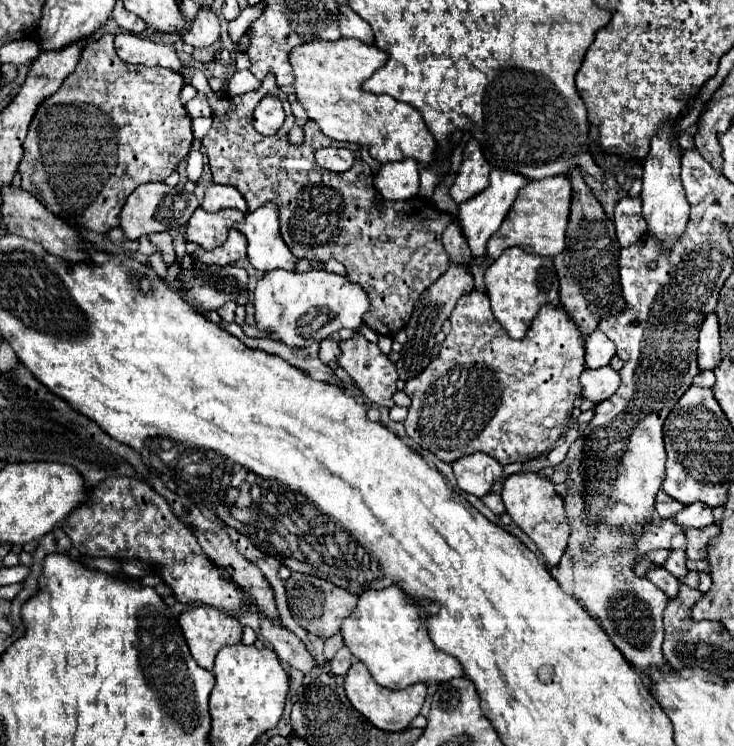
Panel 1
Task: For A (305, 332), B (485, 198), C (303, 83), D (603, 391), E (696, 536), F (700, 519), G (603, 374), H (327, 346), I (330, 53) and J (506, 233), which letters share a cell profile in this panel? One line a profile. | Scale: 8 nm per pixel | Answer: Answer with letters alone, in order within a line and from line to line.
A
B
C I
D G
E
F
H
J

